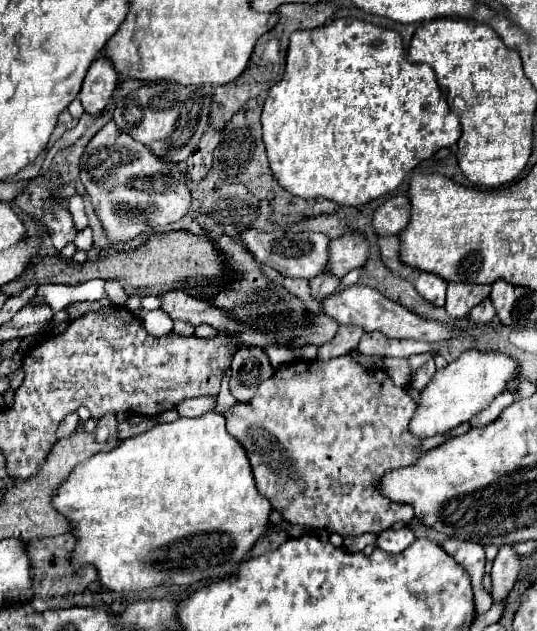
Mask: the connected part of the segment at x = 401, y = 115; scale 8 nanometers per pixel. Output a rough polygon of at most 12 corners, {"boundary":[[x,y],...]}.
{"boundary":[[396,31],[290,35],[262,111],[278,183],[364,205],[458,143]]}

